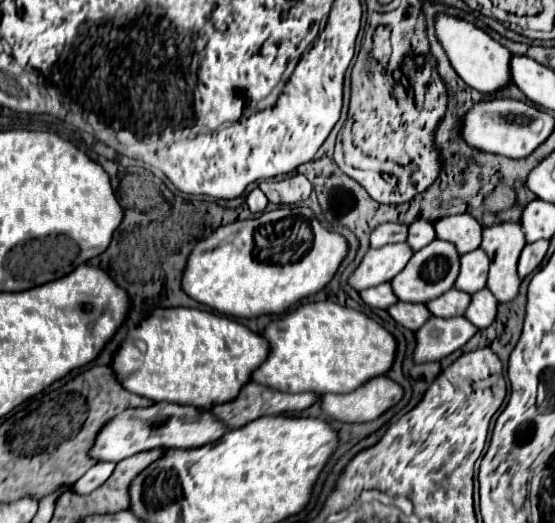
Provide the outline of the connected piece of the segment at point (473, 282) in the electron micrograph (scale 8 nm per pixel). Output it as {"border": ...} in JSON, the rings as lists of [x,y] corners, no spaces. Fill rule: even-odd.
{"border":[[[475,249],[471,253],[465,253],[461,257],[461,273],[455,281],[455,289],[461,289],[465,293],[477,293],[487,285],[487,267],[489,257],[483,253],[483,249]]]}

